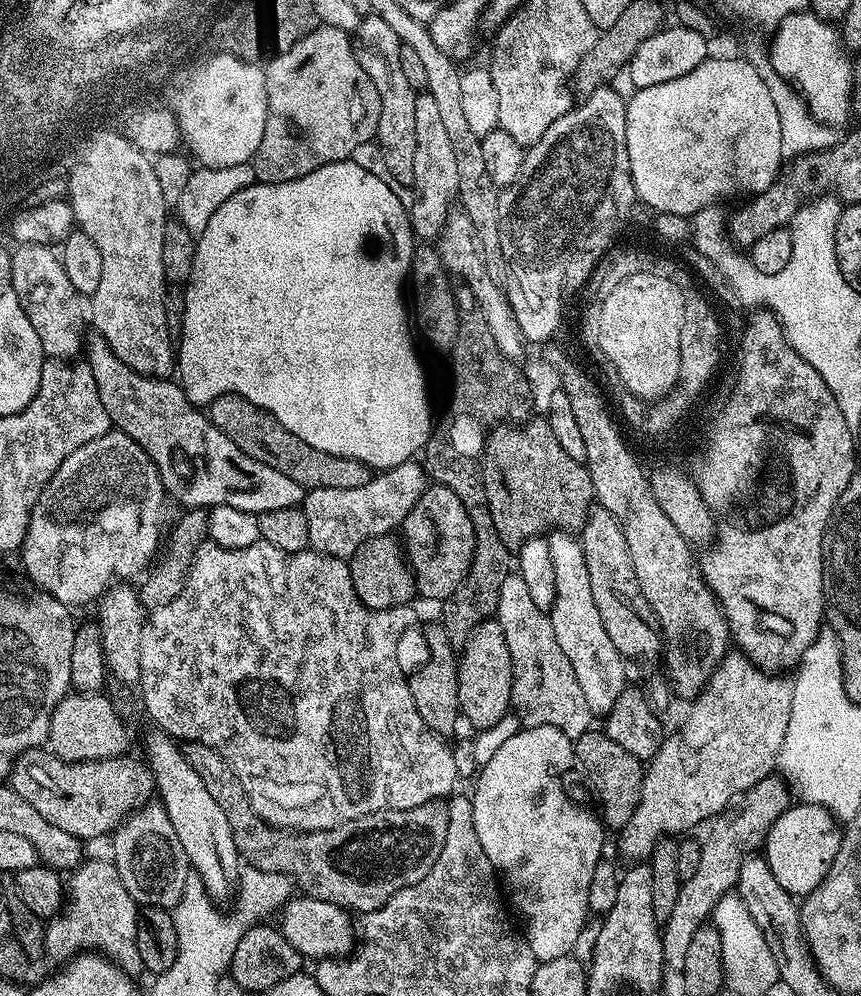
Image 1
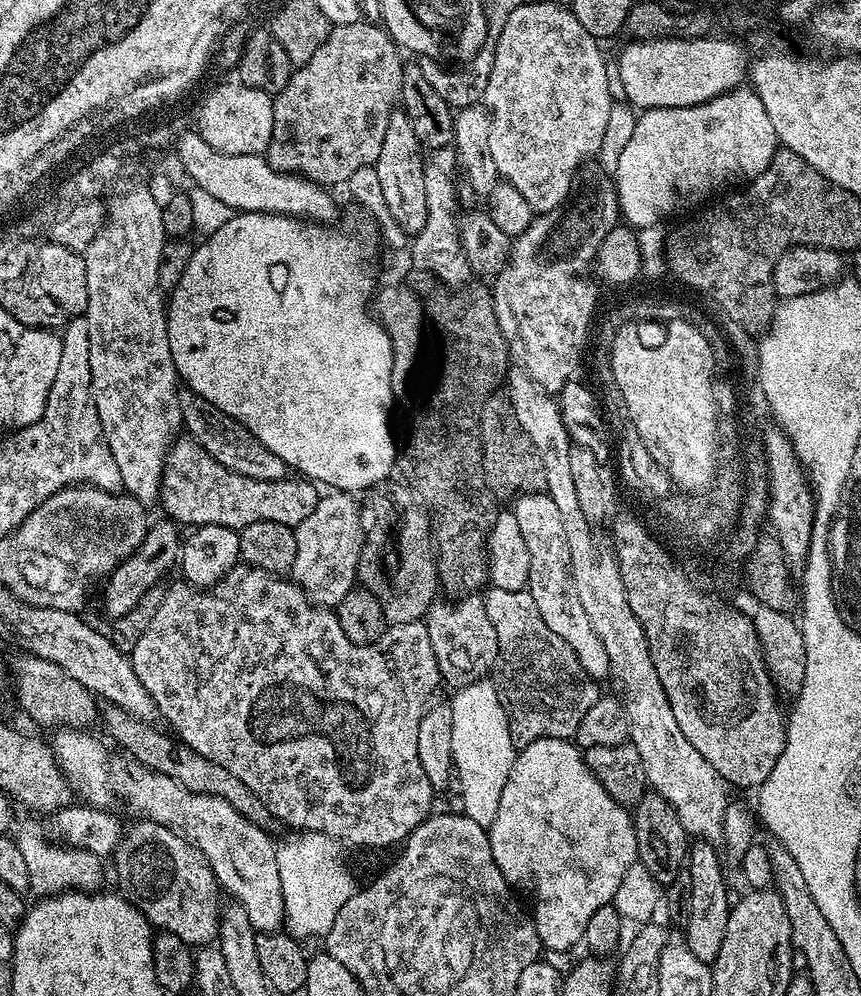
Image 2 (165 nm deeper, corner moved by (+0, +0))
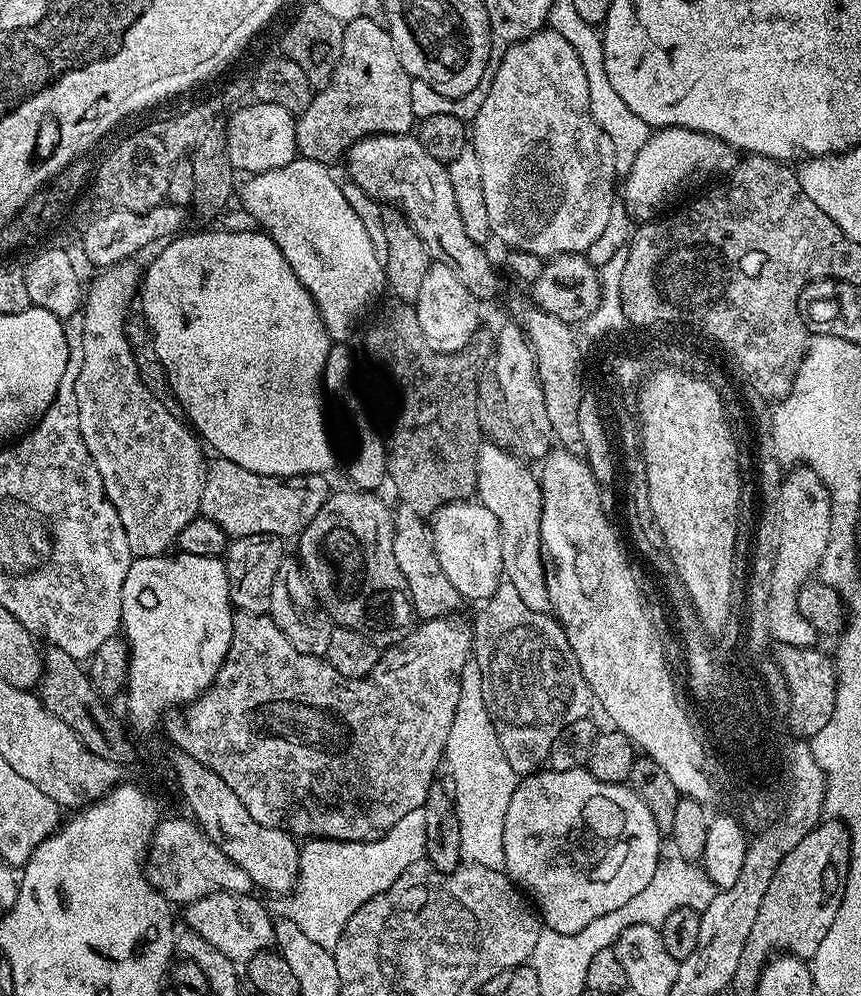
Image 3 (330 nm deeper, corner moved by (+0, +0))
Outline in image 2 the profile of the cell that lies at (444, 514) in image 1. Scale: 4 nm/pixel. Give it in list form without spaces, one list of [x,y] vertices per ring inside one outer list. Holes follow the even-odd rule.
[[[392,483],[371,489],[368,508],[366,504],[366,542],[357,567],[359,583],[378,598],[389,625],[423,621],[438,600],[436,550],[428,510],[407,484]]]

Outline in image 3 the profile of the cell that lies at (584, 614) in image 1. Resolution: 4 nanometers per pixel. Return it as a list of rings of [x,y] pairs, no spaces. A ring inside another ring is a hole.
[[[487,442],[481,443],[476,459],[476,496],[500,523],[502,566],[507,583],[518,590],[522,602],[526,602],[530,610],[548,612],[552,603],[548,593],[546,557],[540,546],[540,482],[537,473],[527,466],[519,455]]]

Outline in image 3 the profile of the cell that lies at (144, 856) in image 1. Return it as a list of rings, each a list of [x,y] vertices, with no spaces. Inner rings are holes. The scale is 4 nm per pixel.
[[[212,892],[209,896],[198,898],[192,904],[183,909],[184,920],[187,931],[198,934],[214,946],[214,950],[222,950],[226,958],[237,962],[247,962],[254,958],[254,954],[267,952],[274,944],[274,920],[267,907],[260,905],[258,901],[251,900],[253,897],[248,894],[237,894],[234,892]]]

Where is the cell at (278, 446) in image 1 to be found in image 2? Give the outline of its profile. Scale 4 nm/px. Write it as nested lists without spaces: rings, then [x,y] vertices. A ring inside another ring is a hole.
[[[187,386],[180,388],[178,402],[182,410],[183,431],[191,439],[196,440],[198,446],[202,446],[202,450],[206,450],[206,454],[210,454],[210,458],[214,458],[214,462],[222,462],[222,466],[226,466],[226,470],[230,470],[234,474],[242,474],[246,478],[255,480],[289,479],[288,464],[282,462],[282,458],[278,458],[278,454],[266,450],[266,446],[262,446],[262,442],[258,442],[258,438],[254,438],[254,434],[250,434],[250,430],[246,430],[246,426],[242,426],[234,418],[222,414],[222,410],[218,410],[218,406],[206,402],[206,398],[202,398]]]

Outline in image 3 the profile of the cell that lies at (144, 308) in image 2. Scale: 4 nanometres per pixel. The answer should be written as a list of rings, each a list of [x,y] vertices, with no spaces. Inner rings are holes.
[[[121,262],[111,264],[99,275],[92,285],[87,285],[82,305],[82,370],[78,370],[76,383],[78,426],[94,466],[98,466],[98,474],[102,474],[104,493],[114,510],[118,510],[118,518],[122,518],[126,542],[130,542],[133,557],[163,556],[177,543],[183,527],[200,516],[205,449],[195,431],[180,416],[170,414],[170,410],[146,390],[138,374],[125,324],[130,315],[128,307],[131,304],[133,307],[140,290],[141,269],[136,269],[132,262]]]

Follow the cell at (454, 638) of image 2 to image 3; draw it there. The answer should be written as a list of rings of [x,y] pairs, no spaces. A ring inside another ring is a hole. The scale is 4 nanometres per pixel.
[[[401,503],[393,515],[395,526],[394,534],[394,560],[398,564],[402,576],[406,578],[408,593],[412,599],[412,611],[417,617],[424,620],[435,620],[456,614],[462,605],[462,597],[454,585],[450,583],[438,562],[436,551],[432,546],[429,527],[419,512],[406,503]],[[452,612],[452,613],[448,613]]]

